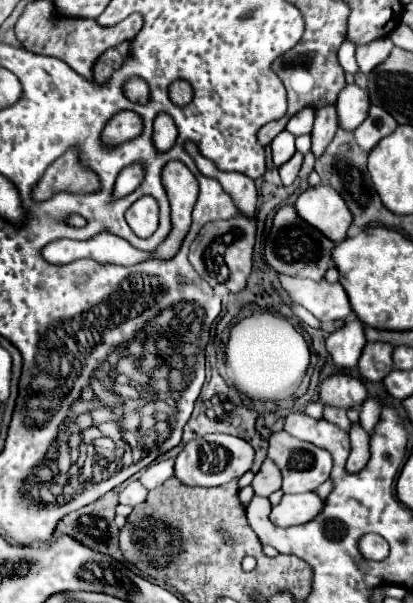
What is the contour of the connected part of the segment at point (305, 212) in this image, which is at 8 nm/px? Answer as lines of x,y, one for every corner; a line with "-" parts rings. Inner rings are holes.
318,184
304,190
298,196
294,208
298,216
306,220
306,224
318,228
318,232
322,232
332,242
342,242
346,238
348,226
352,224
350,210
332,186

